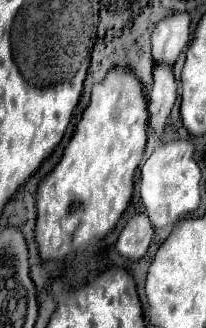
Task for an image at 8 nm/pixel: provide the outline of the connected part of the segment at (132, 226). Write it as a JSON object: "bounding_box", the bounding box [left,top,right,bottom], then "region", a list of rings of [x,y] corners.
{"bounding_box":[116,214,154,262],"region":[[[136,214],[124,226],[124,230],[122,230],[122,234],[116,242],[116,250],[124,258],[128,258],[132,262],[138,262],[148,252],[148,246],[152,242],[152,234],[154,234],[154,226],[148,220],[148,216],[146,214]]]}

